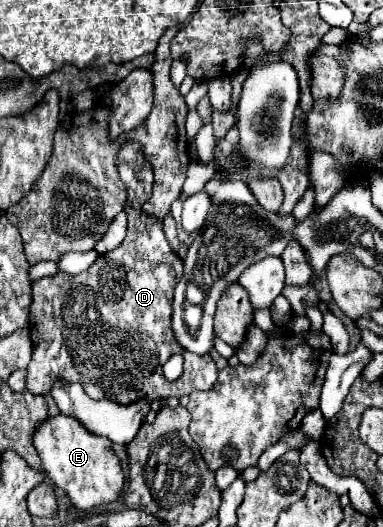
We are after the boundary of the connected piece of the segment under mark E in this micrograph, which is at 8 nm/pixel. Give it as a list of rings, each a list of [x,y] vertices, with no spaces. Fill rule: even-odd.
[[[62,413],[54,417],[48,415],[34,429],[34,447],[52,483],[64,489],[78,509],[90,511],[96,505],[108,505],[120,497],[126,477],[118,457],[114,455],[112,441],[90,433],[76,419]]]

